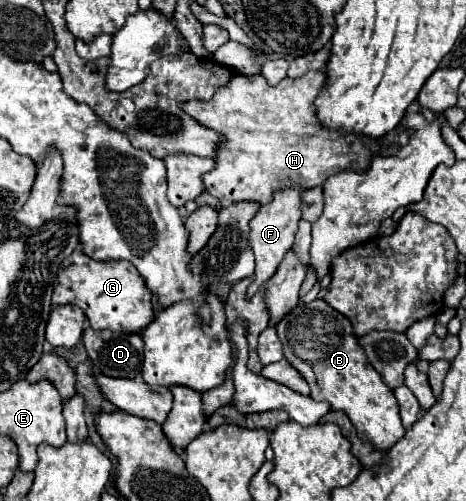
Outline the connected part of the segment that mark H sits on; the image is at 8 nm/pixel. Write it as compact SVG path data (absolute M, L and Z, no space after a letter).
M324 72L284 78L276 86L270 86L262 74L236 74L230 84L218 88L210 100L188 100L180 104L186 114L224 138L216 148L216 166L202 176L206 192L224 204L256 202L262 206L272 200L274 192L290 188L292 184L308 190L344 170L364 172L370 166L372 142L358 134L324 130L318 124L312 102L324 82Z

